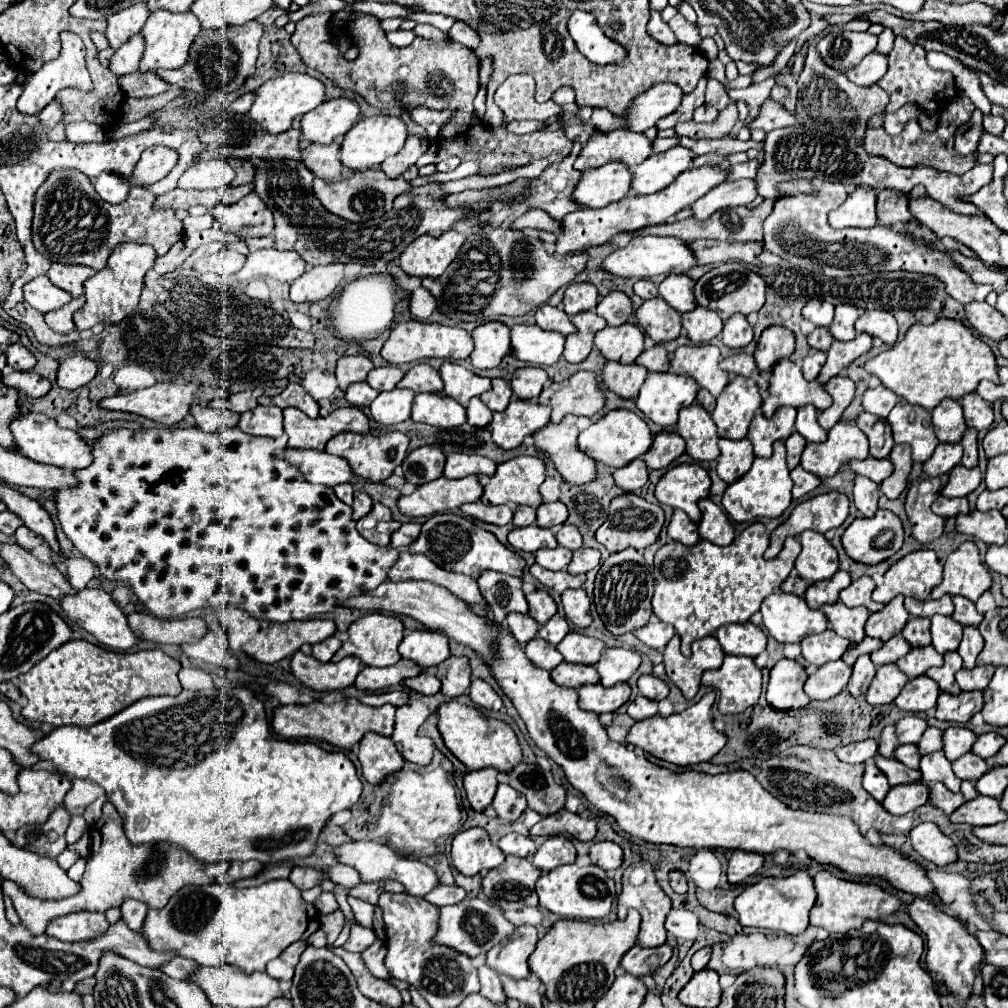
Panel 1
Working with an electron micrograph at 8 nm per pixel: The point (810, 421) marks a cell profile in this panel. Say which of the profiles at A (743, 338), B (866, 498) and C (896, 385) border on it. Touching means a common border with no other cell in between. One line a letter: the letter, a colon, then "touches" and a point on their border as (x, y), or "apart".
A: apart
B: apart
C: apart

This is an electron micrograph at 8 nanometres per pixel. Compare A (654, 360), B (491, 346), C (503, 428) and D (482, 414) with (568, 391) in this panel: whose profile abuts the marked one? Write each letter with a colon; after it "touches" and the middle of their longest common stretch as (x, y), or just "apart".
A: apart
B: apart
C: touches (546, 404)
D: apart

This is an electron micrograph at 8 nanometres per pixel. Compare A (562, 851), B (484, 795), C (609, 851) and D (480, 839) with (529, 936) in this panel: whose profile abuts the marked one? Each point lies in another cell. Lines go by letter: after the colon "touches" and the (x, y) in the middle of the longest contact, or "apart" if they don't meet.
A: apart
B: apart
C: apart
D: apart

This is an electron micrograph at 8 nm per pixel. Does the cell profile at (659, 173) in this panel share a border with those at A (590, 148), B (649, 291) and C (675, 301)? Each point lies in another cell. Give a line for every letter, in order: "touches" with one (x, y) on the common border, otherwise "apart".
A: touches (642, 161)
B: apart
C: apart

